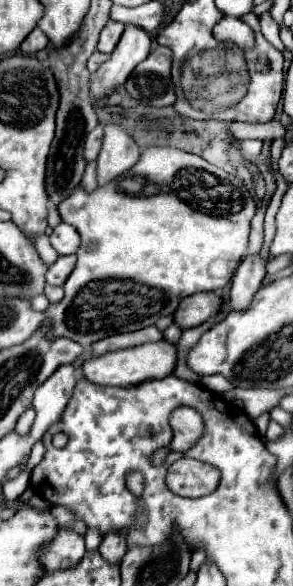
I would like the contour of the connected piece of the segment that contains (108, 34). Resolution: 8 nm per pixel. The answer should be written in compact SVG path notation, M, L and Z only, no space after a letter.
M110 20L110 22L104 26L102 34L100 34L98 50L100 50L100 52L112 52L112 50L116 48L116 44L118 44L122 32L124 32L124 24Z

